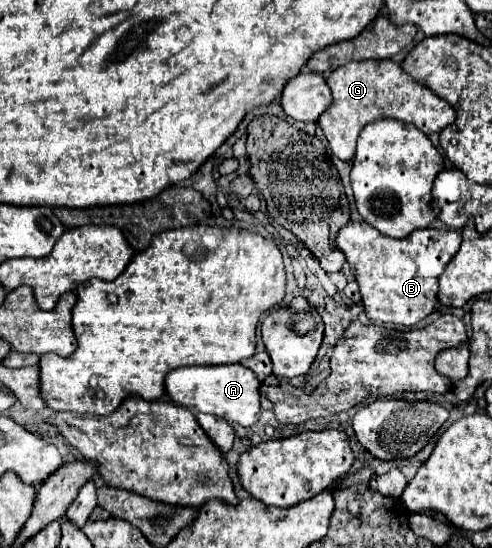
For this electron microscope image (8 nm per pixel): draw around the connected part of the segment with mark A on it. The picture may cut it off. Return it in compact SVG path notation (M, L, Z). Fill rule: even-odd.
M195 365L179 367L165 379L165 393L173 403L193 409L195 413L211 413L229 423L251 427L259 419L259 381L249 367L235 365Z

